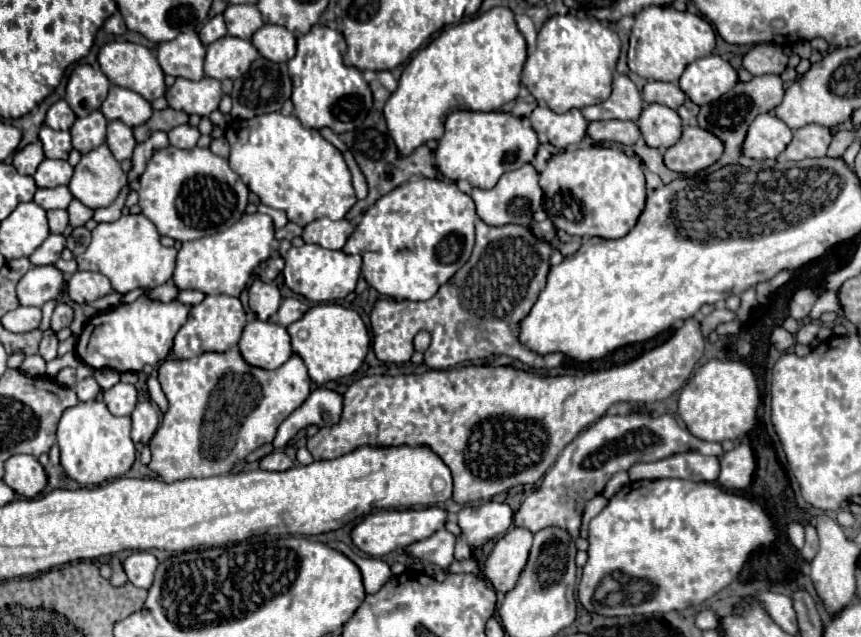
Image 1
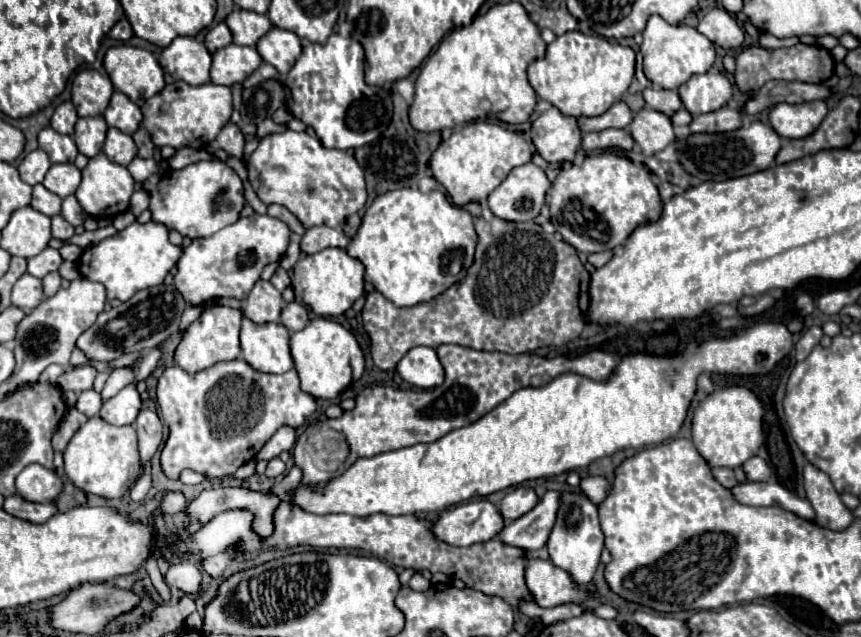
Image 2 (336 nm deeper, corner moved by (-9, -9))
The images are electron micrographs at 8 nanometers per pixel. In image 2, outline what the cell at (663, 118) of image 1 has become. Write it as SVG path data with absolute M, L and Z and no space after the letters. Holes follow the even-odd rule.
M651 107L641 109L633 117L629 131L645 155L655 155L663 151L671 141L675 141L671 119L665 113L659 113Z

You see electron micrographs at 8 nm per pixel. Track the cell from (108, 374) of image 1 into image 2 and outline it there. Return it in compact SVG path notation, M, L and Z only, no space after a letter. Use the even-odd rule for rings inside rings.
M131 367L113 369L111 375L109 375L109 379L107 379L107 383L105 383L105 387L103 387L103 391L101 391L103 401L107 401L107 399L111 399L113 395L117 395L117 393L119 393L125 385L129 385L133 379L135 379L135 375L133 375L133 369L131 369Z

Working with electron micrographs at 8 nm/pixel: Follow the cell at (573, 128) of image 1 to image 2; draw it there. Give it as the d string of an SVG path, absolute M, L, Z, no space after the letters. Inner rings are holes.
M555 107L533 121L531 137L537 153L549 163L573 161L581 145L581 129L577 119L561 115Z

